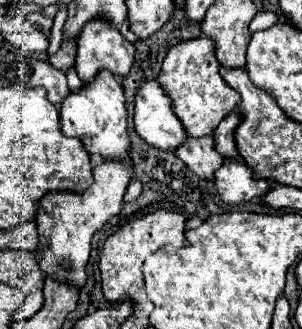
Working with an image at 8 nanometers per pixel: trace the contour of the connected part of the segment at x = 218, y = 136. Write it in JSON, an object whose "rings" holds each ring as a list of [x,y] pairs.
{"rings":[[[234,110],[218,124],[218,128],[212,134],[214,142],[216,142],[216,152],[220,152],[224,158],[238,158],[234,132],[240,122],[242,122],[242,114],[238,110]]]}

